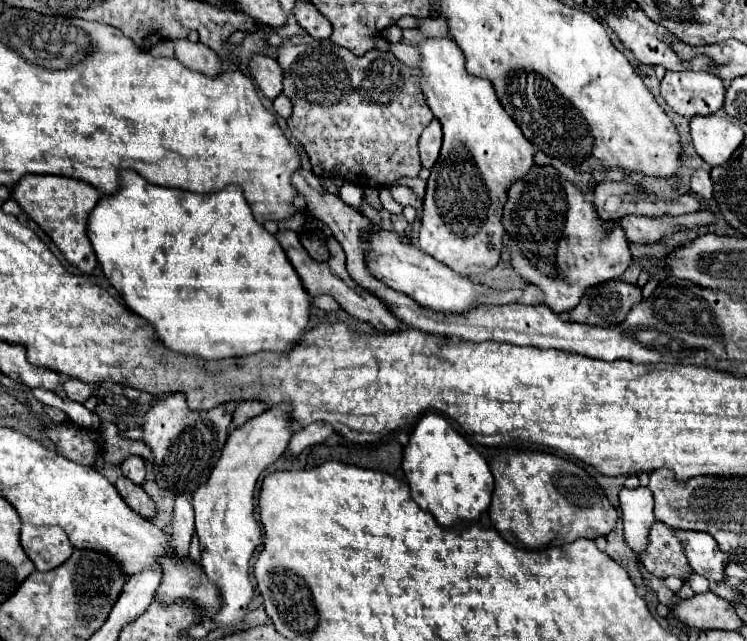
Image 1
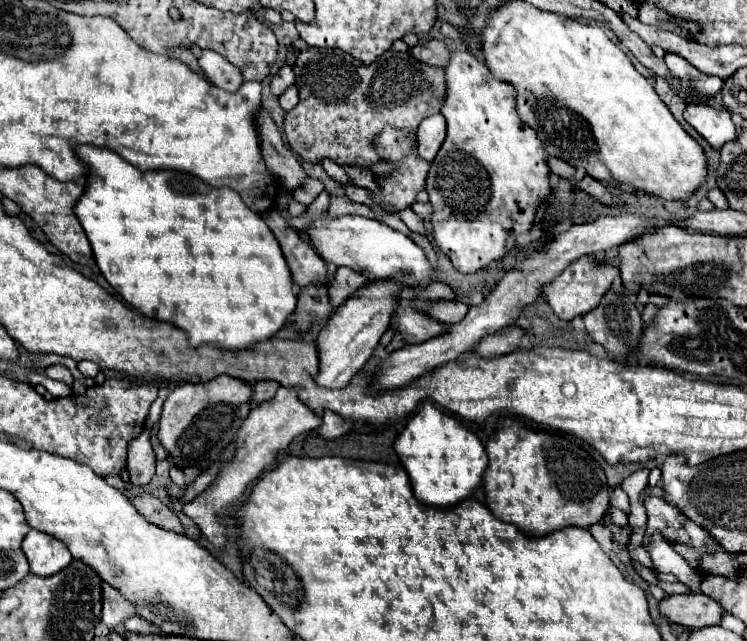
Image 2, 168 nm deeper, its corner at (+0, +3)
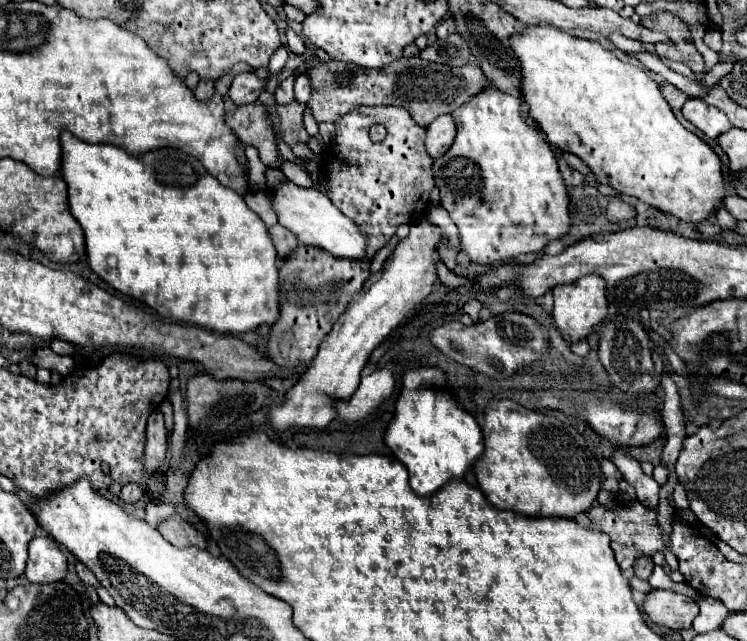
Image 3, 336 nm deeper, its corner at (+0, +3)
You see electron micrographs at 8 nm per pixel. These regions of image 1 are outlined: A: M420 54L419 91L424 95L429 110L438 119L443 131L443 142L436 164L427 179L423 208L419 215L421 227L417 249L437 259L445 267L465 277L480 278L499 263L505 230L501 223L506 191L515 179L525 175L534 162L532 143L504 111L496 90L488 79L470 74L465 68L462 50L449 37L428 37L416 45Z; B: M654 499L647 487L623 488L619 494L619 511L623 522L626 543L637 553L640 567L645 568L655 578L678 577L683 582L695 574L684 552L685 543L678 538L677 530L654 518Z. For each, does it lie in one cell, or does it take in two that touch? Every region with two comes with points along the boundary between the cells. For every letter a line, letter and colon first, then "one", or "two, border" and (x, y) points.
A: one
B: two, border (656, 521), (649, 527), (644, 549), (637, 554)

